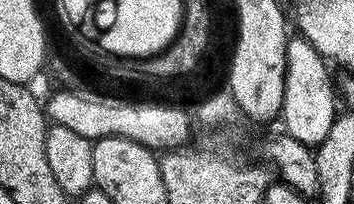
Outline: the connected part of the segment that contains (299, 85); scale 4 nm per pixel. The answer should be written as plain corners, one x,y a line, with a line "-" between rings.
300,35
292,36
286,45
285,97
281,112
286,134
303,144
316,147
325,139
337,114
328,64
318,50

